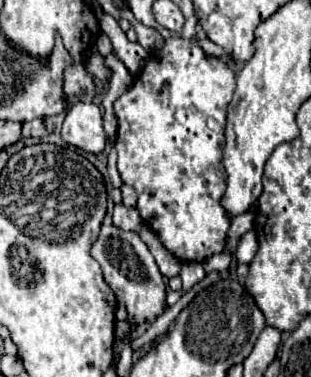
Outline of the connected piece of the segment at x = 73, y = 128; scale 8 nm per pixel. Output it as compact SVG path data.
M75 102L63 122L61 138L85 152L99 154L105 150L107 136L103 130L101 110L93 102Z

